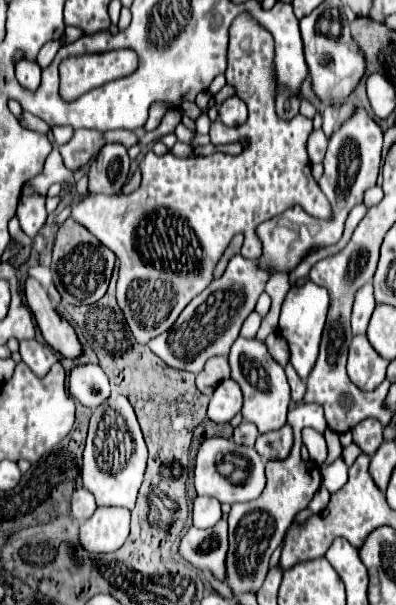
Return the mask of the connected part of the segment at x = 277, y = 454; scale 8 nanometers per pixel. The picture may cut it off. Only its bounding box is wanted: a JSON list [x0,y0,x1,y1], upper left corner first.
[256,426,292,460]

